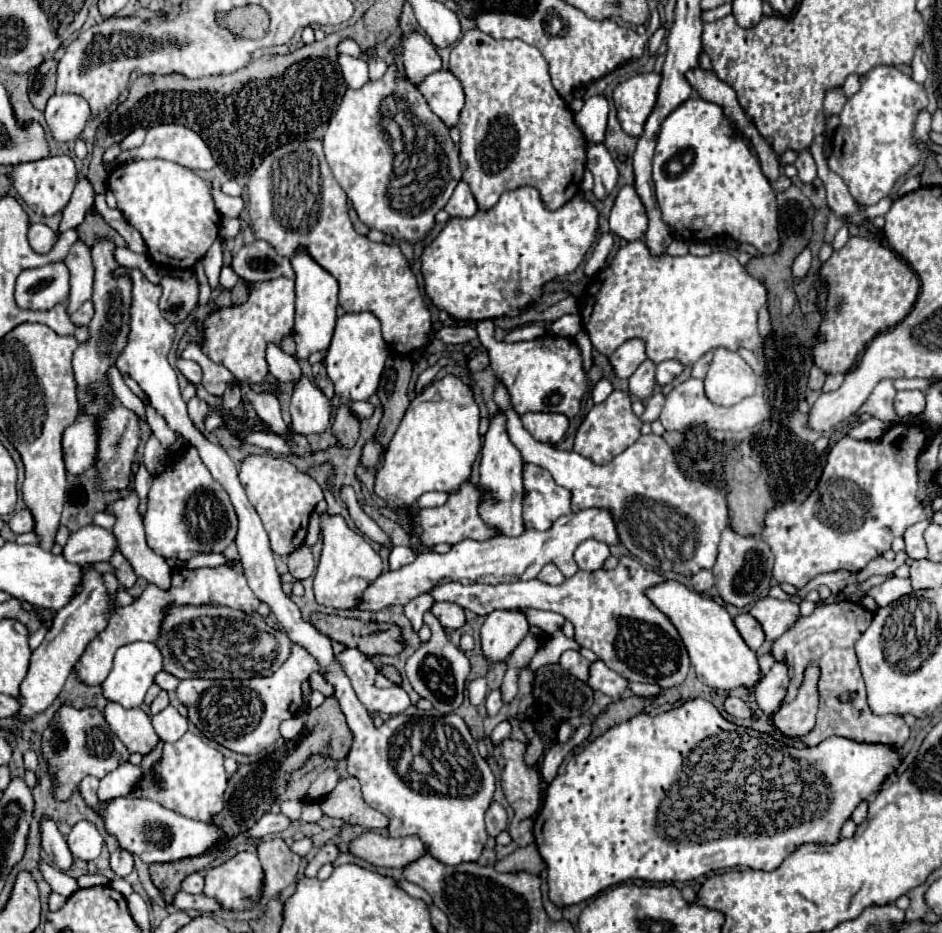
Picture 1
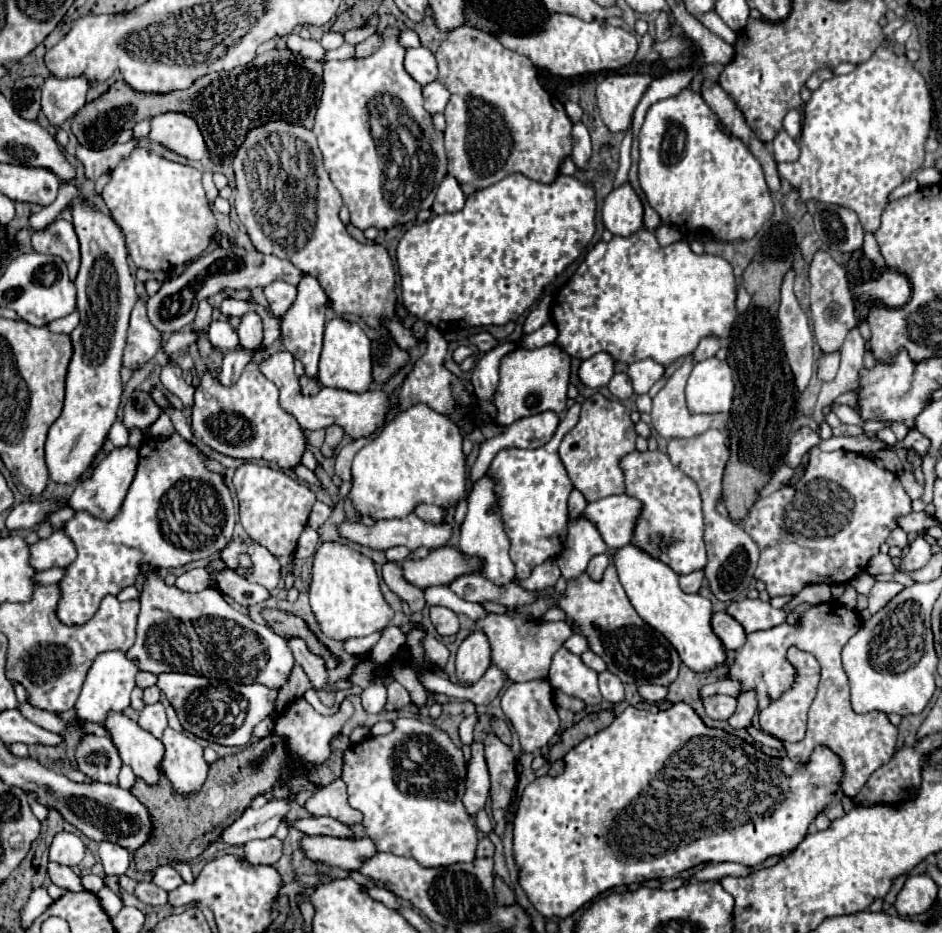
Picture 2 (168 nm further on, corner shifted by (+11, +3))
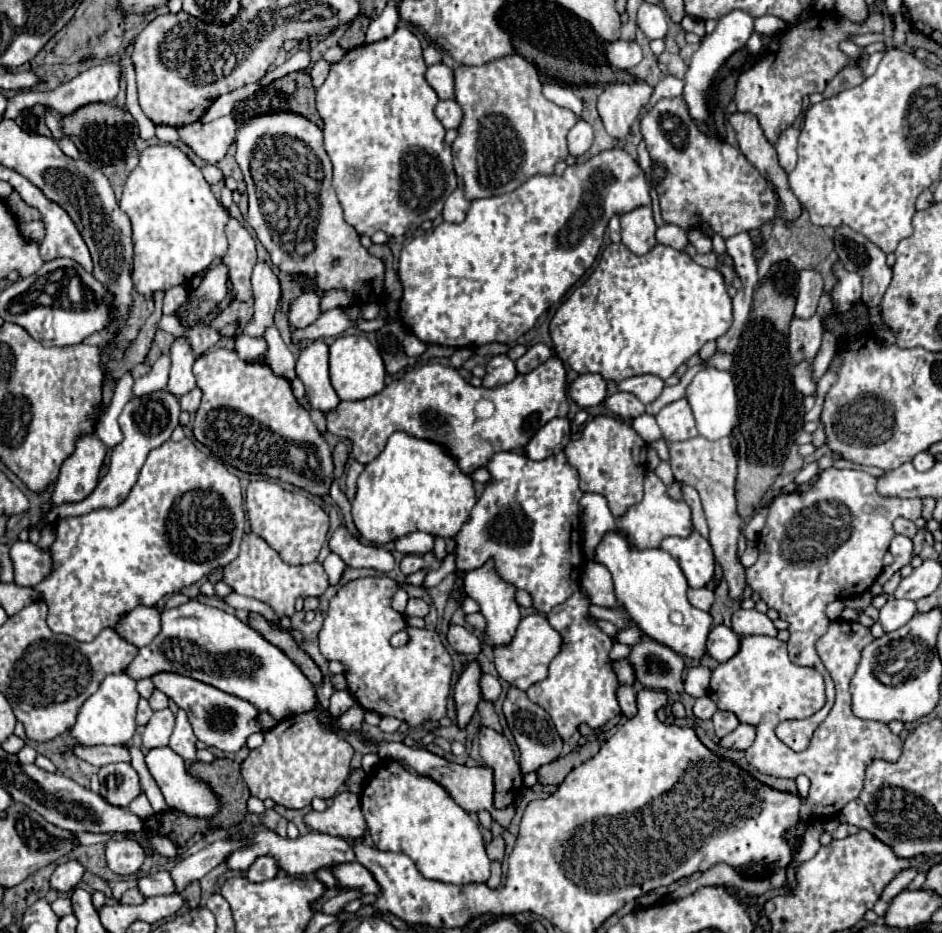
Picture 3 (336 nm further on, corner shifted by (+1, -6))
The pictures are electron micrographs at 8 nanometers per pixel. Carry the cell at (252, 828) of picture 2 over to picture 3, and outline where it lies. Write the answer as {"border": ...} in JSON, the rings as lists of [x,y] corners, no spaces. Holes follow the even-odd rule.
{"border":[[[221,838],[215,840],[213,844],[209,844],[207,848],[183,858],[179,864],[175,864],[169,874],[171,880],[175,884],[175,894],[181,894],[183,888],[187,888],[191,882],[201,880],[209,870],[213,870],[215,866],[223,864],[225,858],[241,848],[243,844],[247,844],[247,840],[229,840],[229,838]]]}

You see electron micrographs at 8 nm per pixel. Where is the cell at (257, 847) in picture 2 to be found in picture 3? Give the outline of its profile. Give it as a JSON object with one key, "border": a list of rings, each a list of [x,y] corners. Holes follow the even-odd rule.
{"border":[[[261,856],[253,862],[253,866],[247,870],[247,880],[249,882],[265,882],[265,880],[271,880],[275,878],[279,872],[277,864],[273,862],[273,858],[269,856]]]}

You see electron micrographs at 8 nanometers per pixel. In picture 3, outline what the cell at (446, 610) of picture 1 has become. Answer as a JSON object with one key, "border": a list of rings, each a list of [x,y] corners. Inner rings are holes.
{"border":[[[451,626],[447,640],[449,640],[449,646],[457,654],[479,654],[481,652],[481,640],[469,630],[465,630],[463,626]]]}

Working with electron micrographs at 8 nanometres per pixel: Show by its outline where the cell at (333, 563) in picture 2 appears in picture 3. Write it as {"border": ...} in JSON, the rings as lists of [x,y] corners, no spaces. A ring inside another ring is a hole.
{"border":[[[387,576],[361,578],[361,580],[353,580],[347,586],[343,586],[329,604],[329,612],[327,612],[323,628],[319,632],[319,648],[327,660],[339,660],[345,666],[347,690],[355,696],[357,704],[361,708],[375,712],[379,716],[393,716],[393,718],[409,724],[411,728],[419,728],[427,722],[439,722],[445,716],[447,696],[449,696],[449,688],[451,688],[453,660],[435,630],[411,628],[407,631],[409,641],[403,648],[393,648],[389,644],[389,640],[395,632],[407,628],[405,616],[391,608],[391,598],[395,592],[397,592],[397,582]]]}

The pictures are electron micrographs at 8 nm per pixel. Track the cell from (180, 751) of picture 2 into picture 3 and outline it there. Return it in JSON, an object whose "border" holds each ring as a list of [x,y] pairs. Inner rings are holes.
{"border":[[[179,710],[177,712],[175,730],[171,734],[169,748],[173,752],[177,752],[187,762],[187,766],[189,766],[189,764],[193,764],[197,760],[197,756],[195,756],[195,750],[197,748],[195,748],[195,744],[197,744],[197,738],[195,738],[195,734],[191,730],[191,724],[187,720],[187,714],[185,714],[185,710]]]}

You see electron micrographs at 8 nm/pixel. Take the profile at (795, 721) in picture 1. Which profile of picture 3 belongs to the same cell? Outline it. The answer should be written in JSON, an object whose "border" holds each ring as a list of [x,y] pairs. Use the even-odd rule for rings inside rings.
{"border":[[[825,470],[815,486],[805,494],[781,494],[769,508],[761,538],[757,542],[759,558],[747,568],[747,584],[761,594],[761,600],[779,612],[789,624],[787,650],[793,664],[811,666],[825,678],[825,706],[803,722],[781,722],[777,736],[795,752],[809,746],[815,728],[827,718],[835,702],[833,680],[817,656],[815,644],[827,632],[829,620],[825,608],[837,598],[851,598],[869,590],[883,570],[883,556],[895,536],[893,520],[903,516],[917,520],[921,516],[921,498],[881,498],[875,490],[877,478],[861,470]]]}

